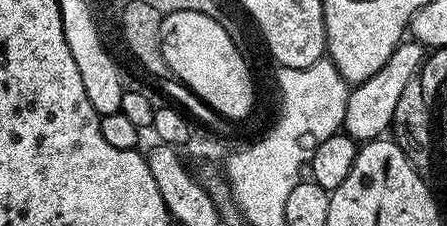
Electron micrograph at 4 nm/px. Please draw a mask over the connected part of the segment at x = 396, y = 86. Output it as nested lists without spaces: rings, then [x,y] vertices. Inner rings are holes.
[[[401,41],[393,49],[389,61],[373,73],[363,83],[354,84],[347,92],[347,104],[345,105],[345,117],[342,130],[350,139],[356,141],[370,141],[388,134],[393,124],[393,112],[397,110],[397,101],[401,101],[401,89],[409,85],[409,77],[419,74],[423,65],[425,48],[423,44],[414,41]]]

